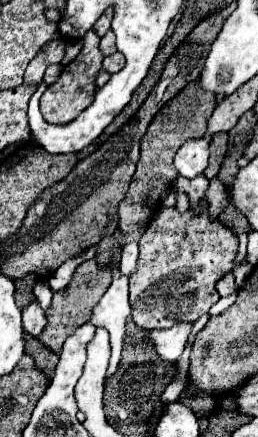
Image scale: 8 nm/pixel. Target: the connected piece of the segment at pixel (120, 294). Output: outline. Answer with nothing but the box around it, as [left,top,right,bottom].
[88,274,130,376]

